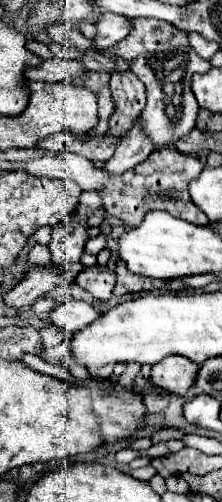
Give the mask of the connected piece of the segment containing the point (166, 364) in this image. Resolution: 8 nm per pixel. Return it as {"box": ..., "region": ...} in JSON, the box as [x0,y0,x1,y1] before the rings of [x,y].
{"box":[150,356,200,396],"region":[[[168,356],[152,366],[150,380],[156,388],[164,392],[186,396],[186,392],[196,380],[198,368],[200,368],[198,364],[190,362],[184,356]]]}

